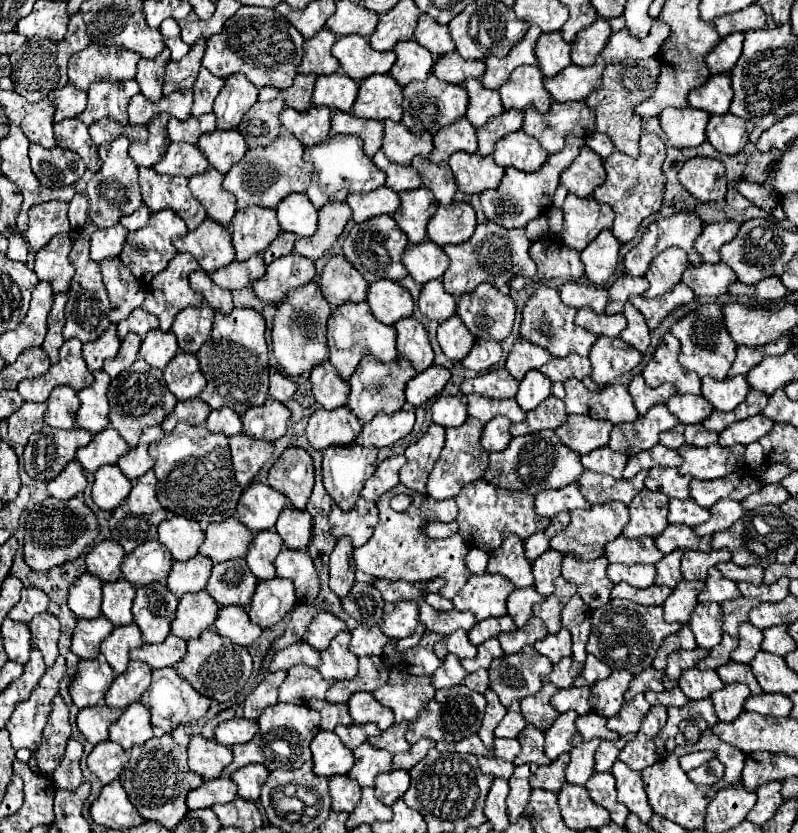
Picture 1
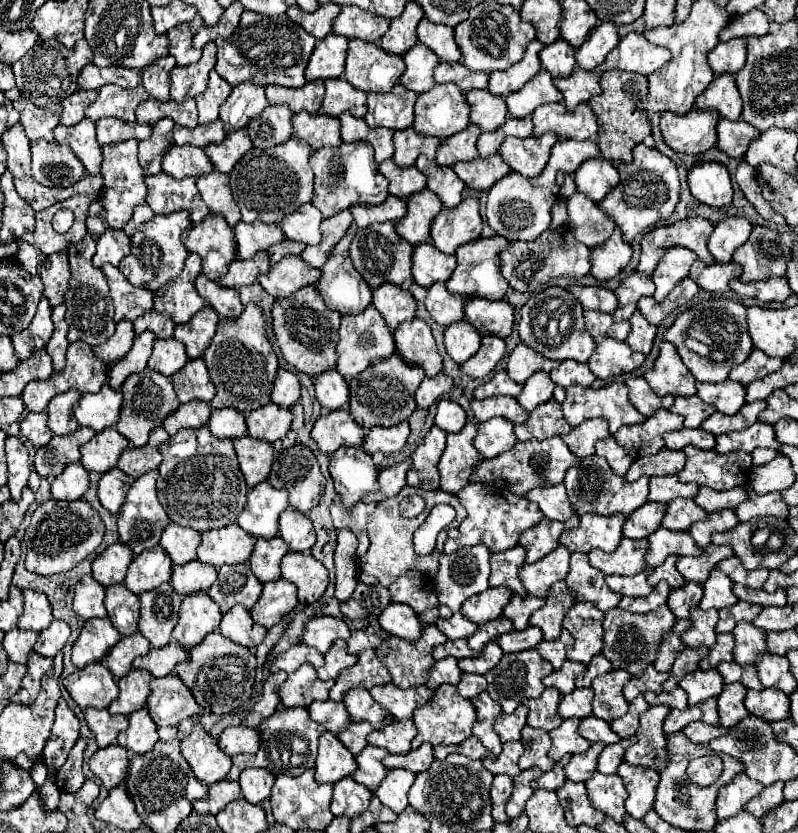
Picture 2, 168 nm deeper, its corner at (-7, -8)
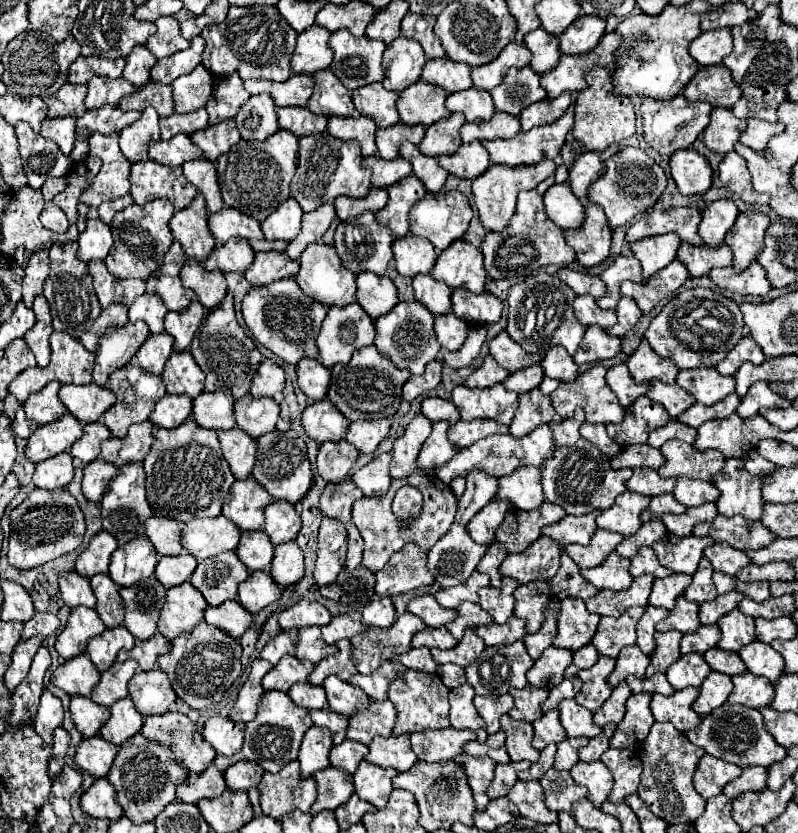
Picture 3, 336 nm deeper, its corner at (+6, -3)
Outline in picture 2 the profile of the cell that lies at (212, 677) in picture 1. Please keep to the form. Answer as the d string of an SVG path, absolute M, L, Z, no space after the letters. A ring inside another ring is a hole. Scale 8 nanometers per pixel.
M219 631L209 633L199 645L189 649L191 659L183 661L175 667L175 673L183 679L183 683L195 695L195 701L203 709L211 709L211 713L225 715L241 707L249 697L255 683L255 655L231 639L223 637Z

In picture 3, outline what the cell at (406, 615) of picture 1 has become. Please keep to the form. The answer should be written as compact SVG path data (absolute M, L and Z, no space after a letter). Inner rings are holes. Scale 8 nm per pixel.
M376 598L362 610L362 622L366 626L388 628L396 620L396 608L390 598Z

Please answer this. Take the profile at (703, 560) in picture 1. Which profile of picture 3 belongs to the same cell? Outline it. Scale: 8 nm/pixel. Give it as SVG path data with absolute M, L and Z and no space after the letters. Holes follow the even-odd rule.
M666 534L666 538L654 542L654 552L660 560L660 564L672 572L684 572L694 574L698 568L698 562L702 558L702 552L706 546L712 546L714 540L710 536L698 538L698 536L674 536Z

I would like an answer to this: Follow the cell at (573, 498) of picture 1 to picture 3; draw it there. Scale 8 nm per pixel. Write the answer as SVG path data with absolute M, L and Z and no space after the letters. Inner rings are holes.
M520 466L508 478L498 478L498 492L492 500L506 500L514 508L534 510L546 498L542 494L542 476L538 468Z

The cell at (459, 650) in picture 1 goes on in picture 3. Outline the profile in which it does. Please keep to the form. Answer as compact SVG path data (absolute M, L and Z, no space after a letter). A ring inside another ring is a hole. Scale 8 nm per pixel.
M442 626L442 628L426 628L426 630L420 630L418 634L414 634L412 638L412 646L414 648L420 648L420 646L426 646L426 648L440 648L440 650L448 650L448 648L454 648L458 642L450 636L450 632Z

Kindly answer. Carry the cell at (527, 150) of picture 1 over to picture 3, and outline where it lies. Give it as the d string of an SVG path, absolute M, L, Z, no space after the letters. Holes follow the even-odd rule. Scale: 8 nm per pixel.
M574 106L558 118L558 122L548 126L538 126L530 132L518 132L510 140L484 140L482 146L488 150L490 160L494 164L510 164L510 166L532 166L546 158L556 158L560 154L562 144L566 142L566 134L574 126Z

